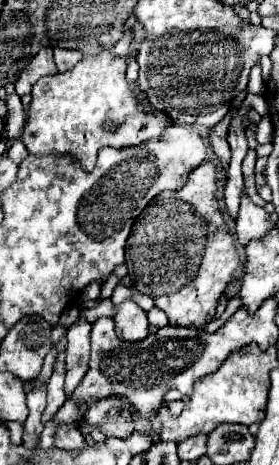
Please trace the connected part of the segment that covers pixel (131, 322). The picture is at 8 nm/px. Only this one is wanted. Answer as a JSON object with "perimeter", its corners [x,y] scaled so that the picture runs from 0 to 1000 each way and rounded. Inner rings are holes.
{"perimeter":[[[473,643],[437,647],[409,665],[416,665],[416,677],[409,677],[416,720],[430,729],[509,733],[530,720],[530,682]]]}

